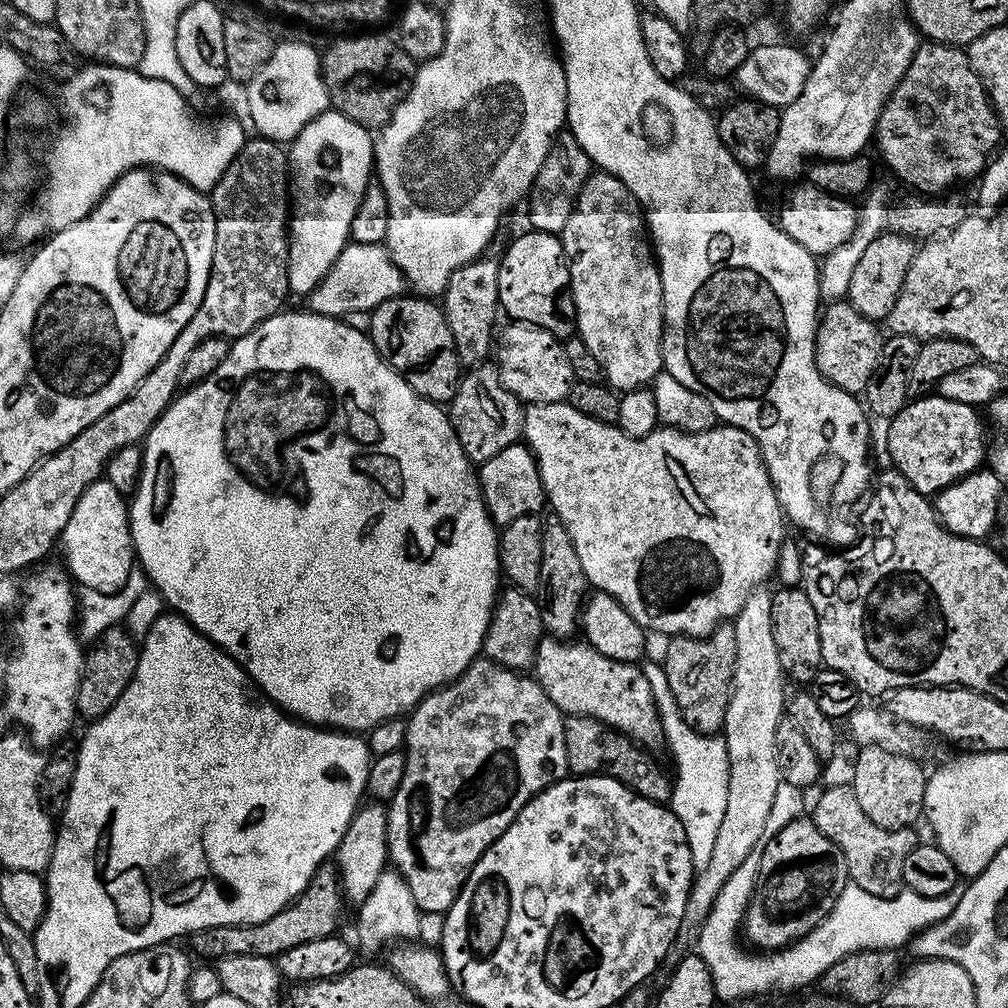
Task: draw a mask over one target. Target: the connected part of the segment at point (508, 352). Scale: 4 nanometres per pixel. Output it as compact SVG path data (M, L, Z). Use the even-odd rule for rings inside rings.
M521 320L509 325L501 336L499 333L498 347L494 352L494 363L500 369L504 385L521 402L528 404L558 404L567 401L574 379L561 337L550 334L550 330L542 330L542 326Z

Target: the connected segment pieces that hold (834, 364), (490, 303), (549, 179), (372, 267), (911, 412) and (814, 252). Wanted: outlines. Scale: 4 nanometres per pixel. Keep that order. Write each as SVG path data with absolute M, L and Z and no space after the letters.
M841 298L829 303L823 309L816 326L816 369L834 386L853 394L863 394L882 354L885 337L880 336L877 321L867 320L852 306L847 299Z
M485 254L480 259L462 266L454 272L448 280L448 285L444 287L442 293L442 307L444 317L450 326L450 334L454 334L454 346L458 350L458 358L461 365L475 366L483 364L489 359L490 353L494 348L494 332L492 336L492 327L496 324L496 312L501 311L500 299L498 298L498 270L500 261L492 254Z
M567 130L561 131L546 154L546 162L538 170L532 188L527 194L528 220L537 232L559 234L564 231L570 214L574 214L574 206L582 186L592 175L594 165L592 159L578 146L578 138Z
M345 243L339 258L327 265L328 273L321 275L315 288L307 293L307 307L317 316L346 318L355 312L371 313L372 309L405 291L406 281L398 266L388 257L383 244Z
M920 394L917 398L909 399L908 403L905 404L904 408L894 417L891 417L887 421L888 424L888 456L892 459L891 467L895 469L895 471L900 472L902 474L902 478L906 478L906 482L910 487L914 490L918 490L921 494L926 497L932 498L935 497L937 492L940 492L944 488L950 487L954 482L958 482L962 478L966 478L971 472L977 471L985 463L986 460L986 440L984 444L984 428L986 432L986 420L983 415L980 416L975 407L973 405L967 404L966 402L954 402L950 398L942 398L938 394Z
M807 182L800 183L785 198L784 205L780 208L780 216L778 215L778 223L787 236L798 242L798 246L806 246L812 256L823 258L838 250L838 246L845 244L856 232L858 208L857 205L852 205L854 203L851 199L833 196Z

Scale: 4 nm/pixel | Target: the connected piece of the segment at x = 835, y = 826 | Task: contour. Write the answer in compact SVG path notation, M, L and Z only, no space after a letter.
M851 783L836 784L828 788L816 800L816 809L810 812L810 818L842 850L848 867L848 879L857 884L866 894L874 894L882 898L896 896L902 891L904 875L902 866L906 866L906 854L914 850L918 836L912 828L886 830L876 826L870 818L866 818L862 806L858 806L858 798L854 794Z

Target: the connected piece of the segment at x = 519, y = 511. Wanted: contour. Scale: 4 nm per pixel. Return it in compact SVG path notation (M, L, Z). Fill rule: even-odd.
M517 442L506 446L506 450L498 450L494 458L479 465L478 479L480 492L484 495L484 505L487 506L492 521L498 526L514 522L514 518L539 513L539 508L545 507L546 497L540 467L536 464L536 455L527 443Z

